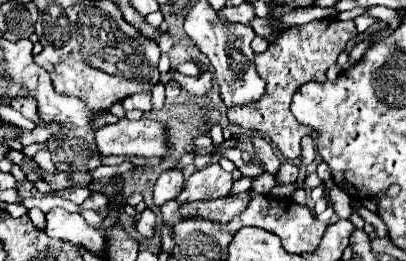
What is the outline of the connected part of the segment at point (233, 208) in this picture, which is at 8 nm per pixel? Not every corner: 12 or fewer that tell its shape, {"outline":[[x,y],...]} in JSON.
{"outline":[[224,196],[212,202],[182,204],[186,220],[194,214],[216,222],[230,222],[238,216],[250,198]]}

